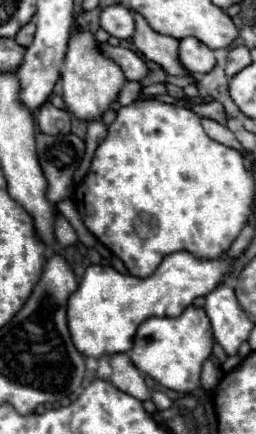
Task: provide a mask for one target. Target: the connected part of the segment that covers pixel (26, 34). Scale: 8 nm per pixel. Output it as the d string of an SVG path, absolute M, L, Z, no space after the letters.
M28 22L26 26L22 26L20 30L18 30L18 34L16 34L16 42L20 44L20 46L28 46L30 42L32 42L32 38L34 38L34 22Z

